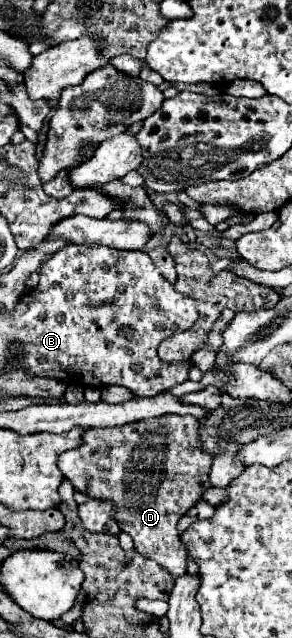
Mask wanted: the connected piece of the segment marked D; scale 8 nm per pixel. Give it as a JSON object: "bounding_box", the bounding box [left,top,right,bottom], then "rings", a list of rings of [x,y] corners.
{"bounding_box":[58,415,212,579],"rings":[[[160,415],[160,419],[144,419],[144,423],[126,423],[124,427],[94,427],[84,433],[80,447],[66,451],[58,459],[60,471],[72,481],[76,491],[84,491],[94,499],[112,499],[116,503],[116,519],[120,529],[134,539],[134,547],[148,559],[164,567],[172,579],[186,573],[188,555],[176,531],[178,519],[198,501],[210,487],[208,473],[212,455],[202,451],[198,441],[198,419],[192,415]]]}

